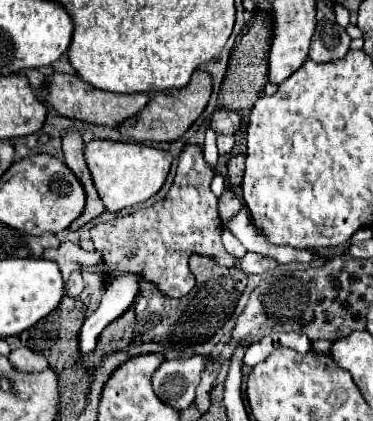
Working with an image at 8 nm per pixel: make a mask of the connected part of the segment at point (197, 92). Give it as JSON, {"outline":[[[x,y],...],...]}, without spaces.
{"outline":[[[195,72],[195,76],[191,76],[191,84],[187,84],[187,88],[179,88],[179,90],[167,90],[167,92],[155,92],[149,100],[149,104],[143,108],[143,112],[139,112],[139,116],[133,116],[129,120],[125,120],[119,126],[119,132],[133,138],[133,140],[155,140],[155,142],[173,142],[177,138],[181,138],[191,124],[201,116],[201,112],[205,110],[209,96],[213,90],[213,82],[211,82],[211,74],[209,72]]]}

